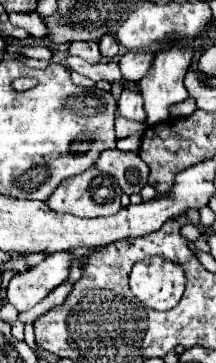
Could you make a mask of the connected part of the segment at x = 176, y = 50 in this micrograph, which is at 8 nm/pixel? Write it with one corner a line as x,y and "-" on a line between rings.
167,47
157,53
157,59
153,59
153,67
139,81
139,89
143,87
143,101
145,101
145,113
147,113
149,125
167,121
171,117
169,109
177,103
183,103
189,97
183,85
183,77
191,65
191,59
193,59
193,47

